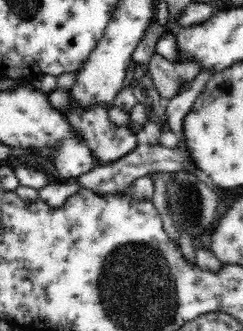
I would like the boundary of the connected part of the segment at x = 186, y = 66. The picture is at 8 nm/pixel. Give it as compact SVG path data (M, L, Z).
M155 52L149 60L147 70L159 95L167 101L179 94L179 84L191 82L201 72L202 66L200 66L200 61L194 58L171 63Z

